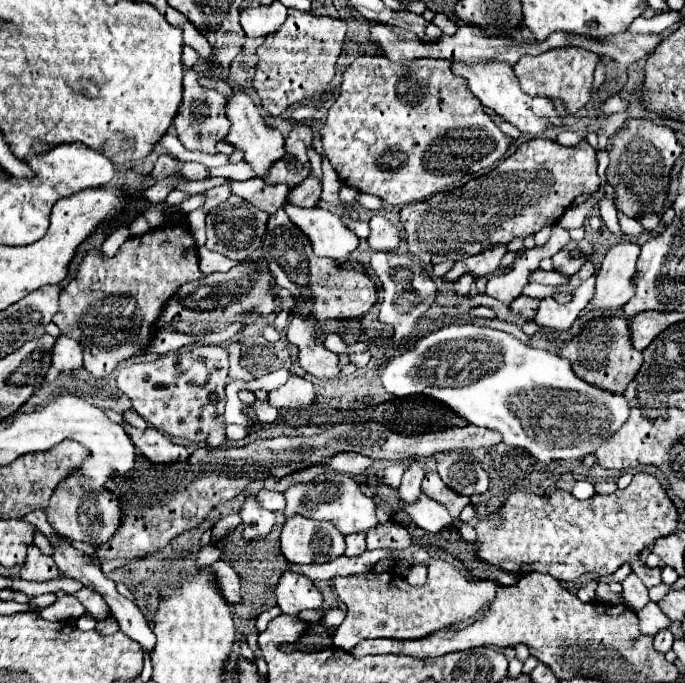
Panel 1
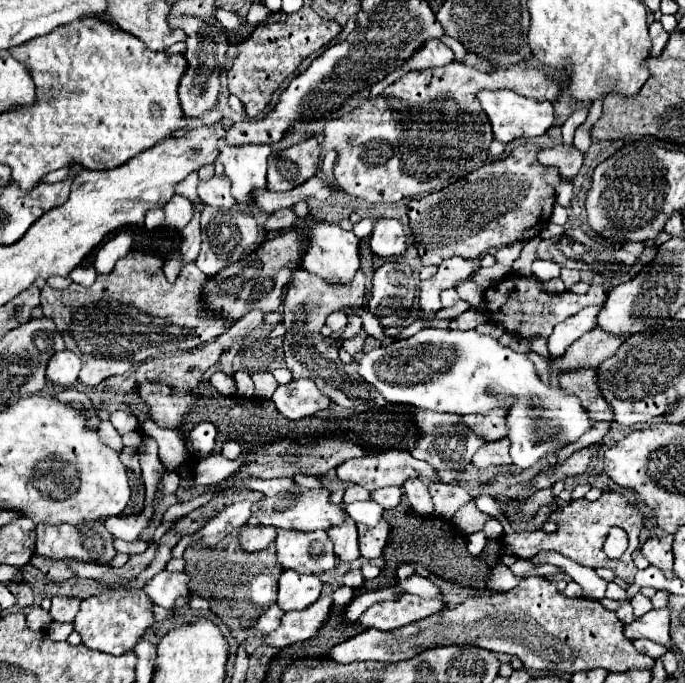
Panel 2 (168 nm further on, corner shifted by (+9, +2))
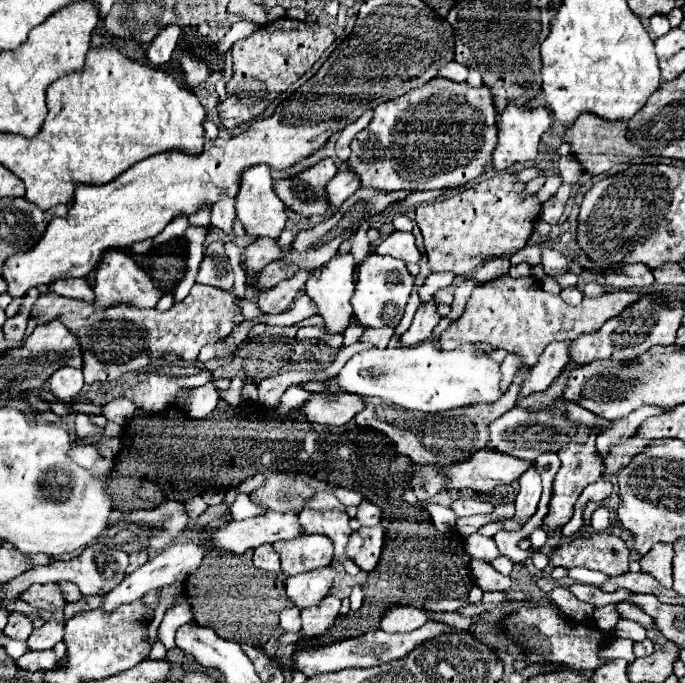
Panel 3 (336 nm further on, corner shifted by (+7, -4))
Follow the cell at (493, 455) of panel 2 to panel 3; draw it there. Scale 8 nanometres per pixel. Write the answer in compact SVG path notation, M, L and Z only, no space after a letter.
M482 449L466 463L444 469L448 473L448 487L462 491L472 489L476 493L490 493L498 485L510 485L530 467L528 461L508 457L504 453L488 453Z

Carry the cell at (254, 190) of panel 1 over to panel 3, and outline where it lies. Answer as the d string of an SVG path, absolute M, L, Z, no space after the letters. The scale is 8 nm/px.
M342 169L330 183L328 183L328 201L334 209L338 209L350 195L354 195L360 189L360 177L350 171Z

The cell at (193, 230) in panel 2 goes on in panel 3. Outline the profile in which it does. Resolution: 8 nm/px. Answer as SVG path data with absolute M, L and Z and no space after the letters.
M108 251L104 255L104 259L100 261L98 269L96 269L96 307L94 309L106 309L106 307L114 307L114 305L130 305L130 307L138 307L138 309L152 309L156 307L158 299L162 297L162 291L152 283L152 279L148 277L146 271L142 271L132 257L128 257L128 253L124 251Z

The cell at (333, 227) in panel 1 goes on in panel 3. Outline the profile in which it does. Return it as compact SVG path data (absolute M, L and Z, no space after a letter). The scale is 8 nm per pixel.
M350 253L334 255L332 261L328 261L318 271L312 273L312 277L308 279L308 283L304 287L306 295L310 297L310 301L316 307L316 315L320 315L324 319L326 333L330 333L330 335L344 335L344 331L352 323L350 321L352 319L350 297L354 293L354 271L356 271L356 263L354 263L354 257Z

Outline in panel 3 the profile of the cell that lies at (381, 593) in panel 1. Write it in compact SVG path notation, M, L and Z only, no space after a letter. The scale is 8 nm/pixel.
M392 607L380 621L380 629L388 633L404 633L422 627L428 621L424 609L416 607Z

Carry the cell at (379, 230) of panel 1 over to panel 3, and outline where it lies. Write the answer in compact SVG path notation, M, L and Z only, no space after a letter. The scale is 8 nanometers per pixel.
M394 231L392 235L388 235L376 247L376 253L402 259L404 263L418 263L420 261L420 251L418 251L418 247L414 243L414 235L404 233L404 231Z

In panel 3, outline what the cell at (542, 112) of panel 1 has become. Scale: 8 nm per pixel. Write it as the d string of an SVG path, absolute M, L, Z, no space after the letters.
M508 105L504 109L504 115L500 115L500 123L498 123L498 145L492 155L494 171L506 171L508 167L520 161L534 161L538 155L540 137L546 129L550 129L550 123L552 123L552 115L544 107L518 109L516 105Z

